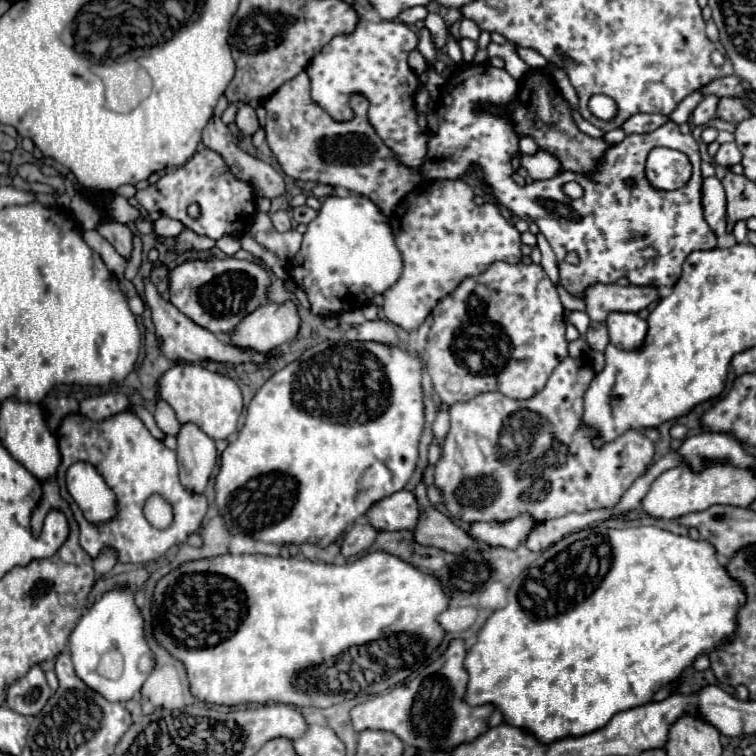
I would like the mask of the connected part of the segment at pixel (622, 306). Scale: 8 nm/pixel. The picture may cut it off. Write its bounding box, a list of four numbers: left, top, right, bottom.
[585,284,659,322]

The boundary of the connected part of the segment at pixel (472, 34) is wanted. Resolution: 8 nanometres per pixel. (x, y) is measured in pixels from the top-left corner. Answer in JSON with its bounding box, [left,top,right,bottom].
[459,20,479,40]

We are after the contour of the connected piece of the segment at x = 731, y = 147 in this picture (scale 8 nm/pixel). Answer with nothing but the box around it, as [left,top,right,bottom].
[713,142,741,168]

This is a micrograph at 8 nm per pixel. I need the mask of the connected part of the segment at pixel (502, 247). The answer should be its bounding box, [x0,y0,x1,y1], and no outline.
[383,180,521,332]

